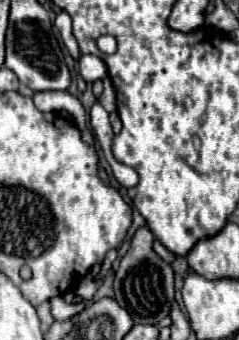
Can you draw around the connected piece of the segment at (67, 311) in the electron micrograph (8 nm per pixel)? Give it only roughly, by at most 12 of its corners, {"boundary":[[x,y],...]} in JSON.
{"boundary":[[62,296],[50,300],[51,314],[66,321],[86,306],[68,303]]}

